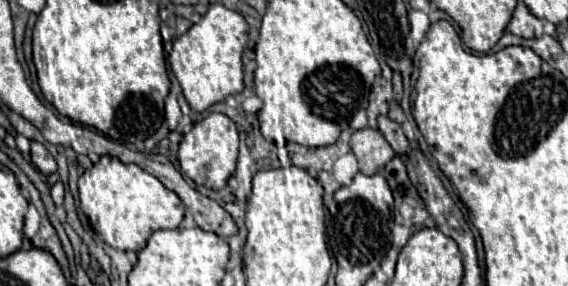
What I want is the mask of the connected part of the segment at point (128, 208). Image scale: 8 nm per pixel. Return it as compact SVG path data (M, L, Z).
M104 155L100 163L84 171L78 179L78 193L82 211L88 215L96 235L114 249L142 251L150 235L158 229L176 229L184 219L182 199L166 189L154 175L138 165L124 165L122 161Z

